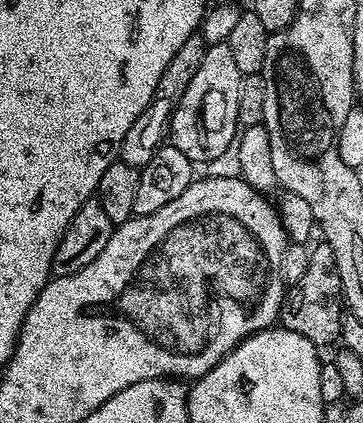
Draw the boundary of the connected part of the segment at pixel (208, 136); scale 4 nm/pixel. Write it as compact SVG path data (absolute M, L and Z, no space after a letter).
M227 42L209 45L202 56L202 64L186 88L186 96L176 105L170 123L170 142L193 164L203 164L222 156L226 148L238 138L238 92L241 74Z

